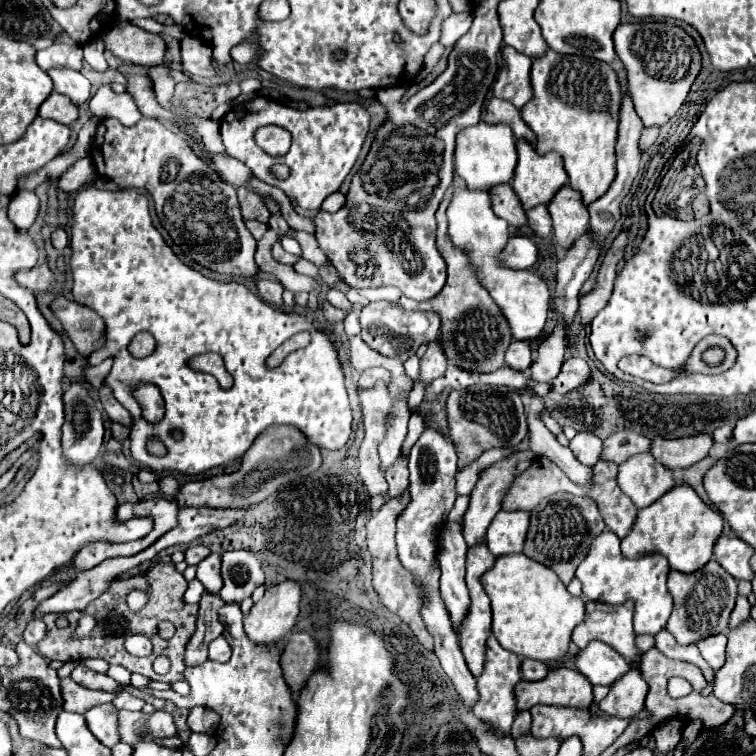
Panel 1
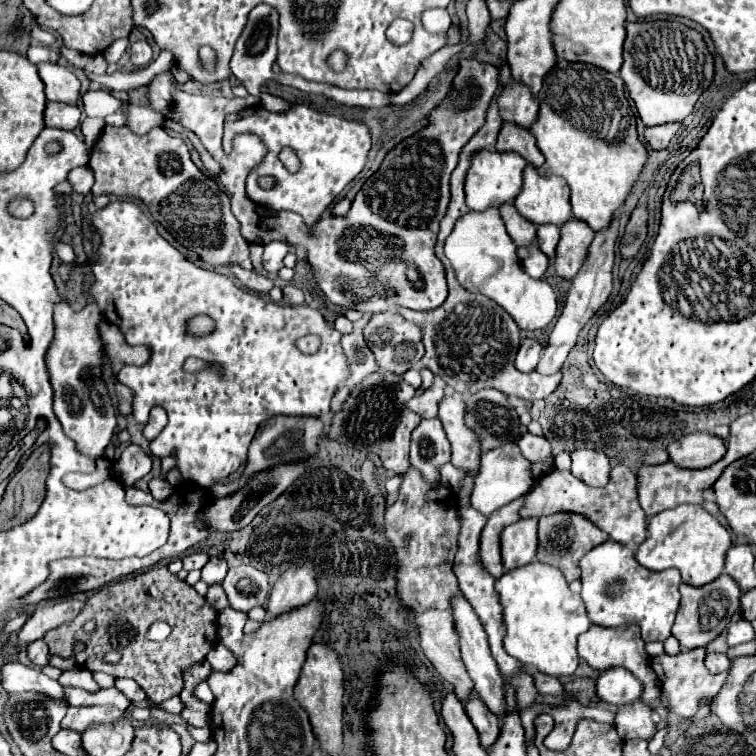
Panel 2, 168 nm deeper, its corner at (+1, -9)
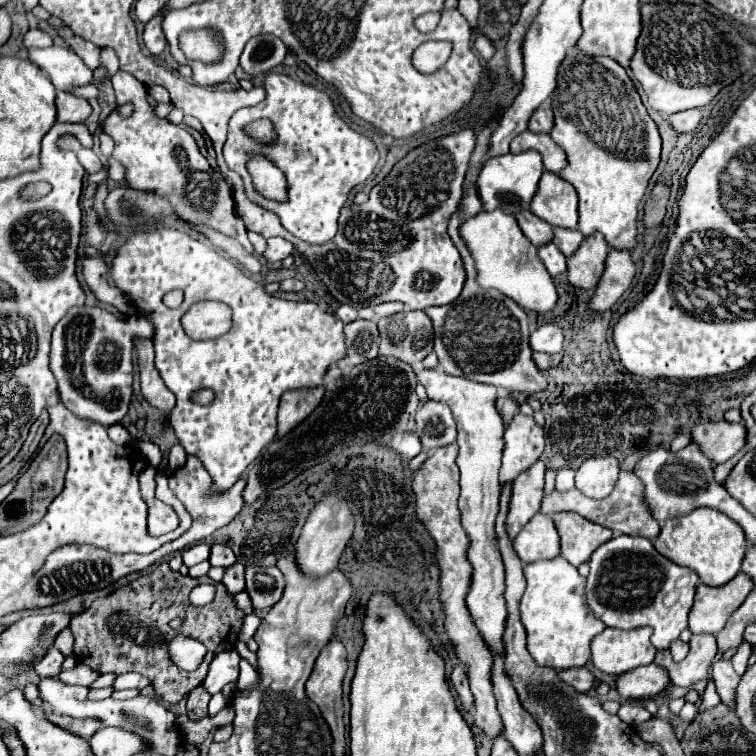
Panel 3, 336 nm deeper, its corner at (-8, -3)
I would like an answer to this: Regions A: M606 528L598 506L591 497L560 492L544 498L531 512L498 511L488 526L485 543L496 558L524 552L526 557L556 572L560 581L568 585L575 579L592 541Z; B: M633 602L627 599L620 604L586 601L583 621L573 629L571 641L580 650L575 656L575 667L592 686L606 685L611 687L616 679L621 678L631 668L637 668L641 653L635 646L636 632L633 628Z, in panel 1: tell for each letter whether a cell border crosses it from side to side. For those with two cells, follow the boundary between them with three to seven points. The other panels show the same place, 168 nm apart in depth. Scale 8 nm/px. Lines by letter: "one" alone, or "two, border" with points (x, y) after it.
A: two, border (531, 512), (522, 545), (523, 551)
B: two, border (580, 648), (593, 639), (605, 642), (622, 656), (630, 668)

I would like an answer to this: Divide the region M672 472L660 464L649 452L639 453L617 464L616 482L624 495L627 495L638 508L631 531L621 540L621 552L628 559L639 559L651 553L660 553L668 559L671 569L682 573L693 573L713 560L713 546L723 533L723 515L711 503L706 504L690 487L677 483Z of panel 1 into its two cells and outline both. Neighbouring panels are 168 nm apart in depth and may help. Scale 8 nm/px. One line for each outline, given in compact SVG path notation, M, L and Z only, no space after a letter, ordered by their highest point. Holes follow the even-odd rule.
M644 452L617 464L616 482L639 510L652 505L678 484L672 476L659 460Z
M683 482L669 489L652 505L639 509L631 531L621 540L621 552L628 559L639 559L651 553L660 553L668 559L671 569L682 573L693 573L713 560L713 546L723 533L723 515L711 503L706 504L690 487Z

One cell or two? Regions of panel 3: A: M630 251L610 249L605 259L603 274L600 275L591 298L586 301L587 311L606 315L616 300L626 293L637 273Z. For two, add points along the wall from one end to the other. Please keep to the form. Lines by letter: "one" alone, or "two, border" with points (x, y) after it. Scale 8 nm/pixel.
A: one

